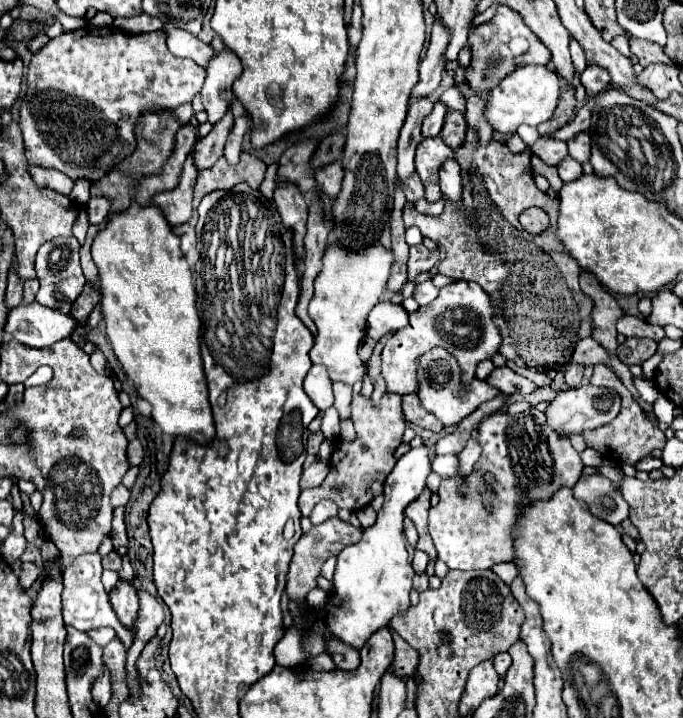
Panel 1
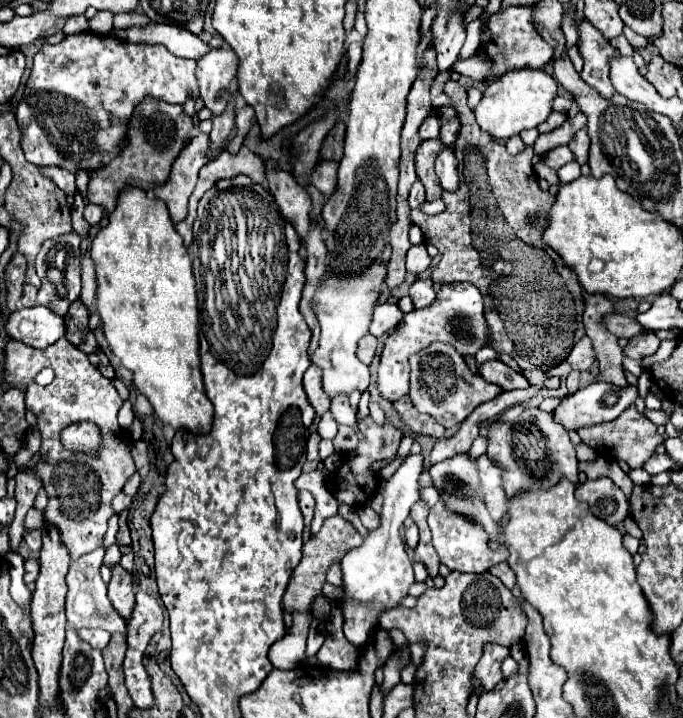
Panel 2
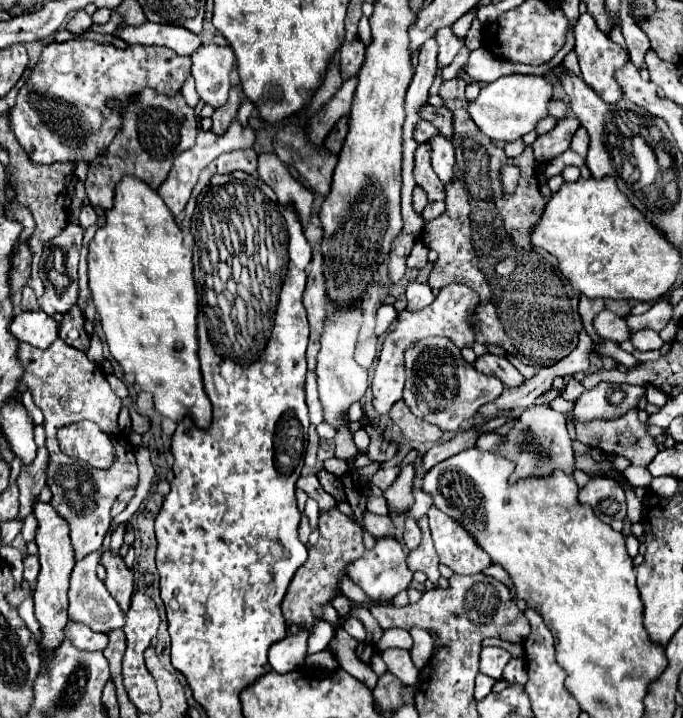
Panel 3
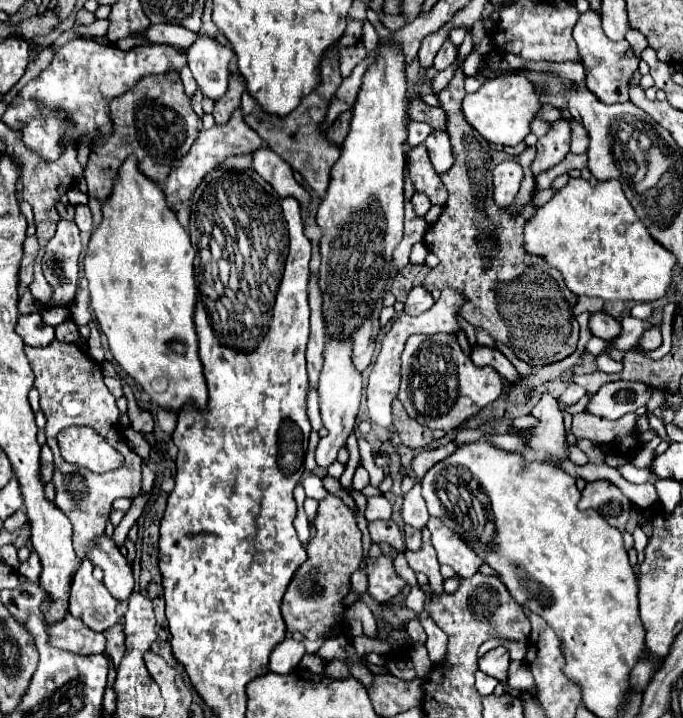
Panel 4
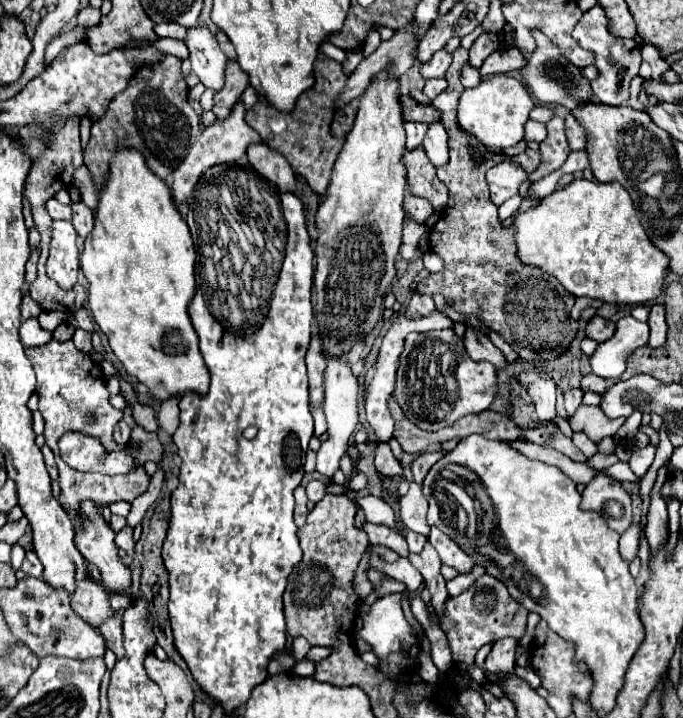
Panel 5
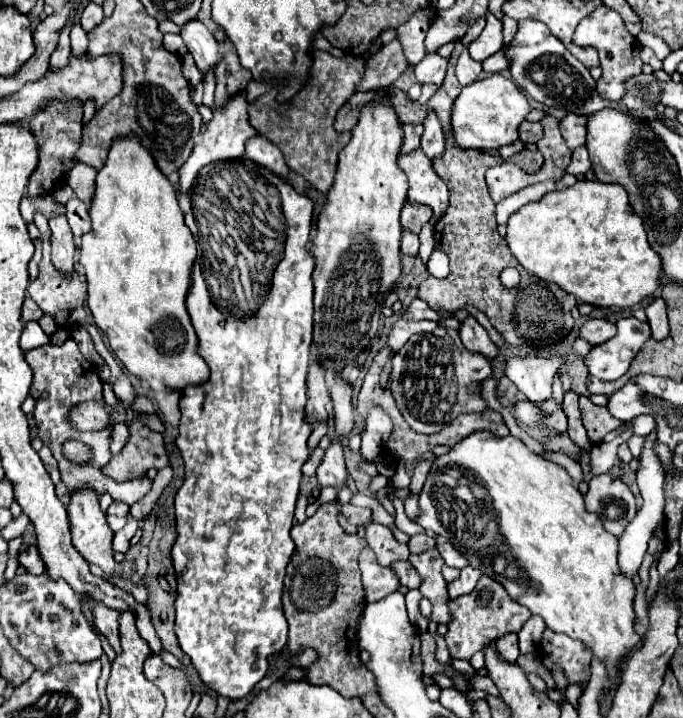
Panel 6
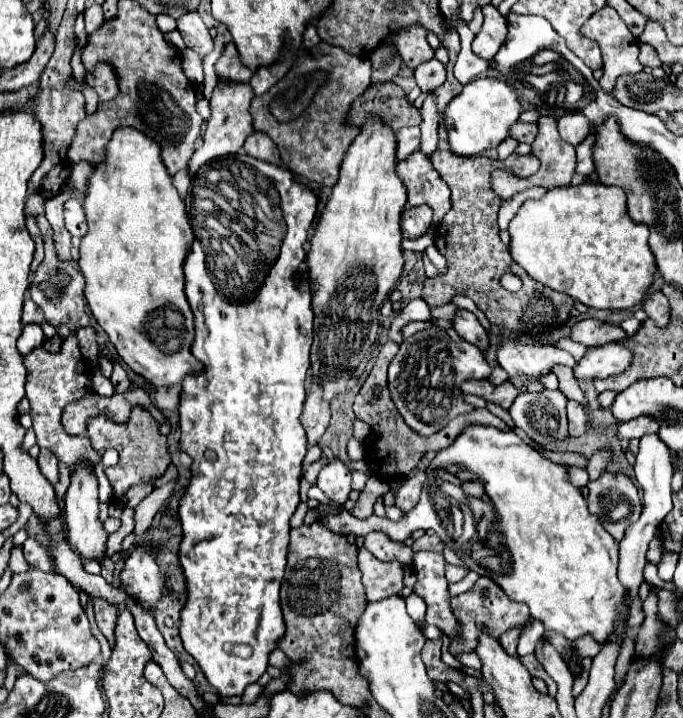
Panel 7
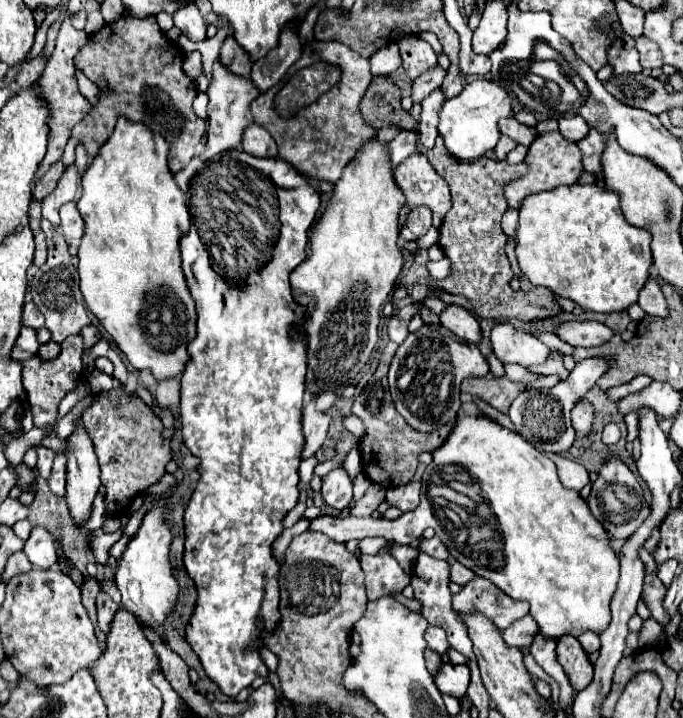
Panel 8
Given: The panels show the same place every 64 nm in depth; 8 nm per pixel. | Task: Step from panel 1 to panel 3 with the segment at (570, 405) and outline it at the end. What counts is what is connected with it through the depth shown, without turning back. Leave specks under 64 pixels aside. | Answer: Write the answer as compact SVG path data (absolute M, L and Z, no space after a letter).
M602 382L592 390L586 390L574 404L574 412L570 414L572 420L616 420L624 416L628 410L638 408L640 398L644 396L642 386L632 384L612 384Z

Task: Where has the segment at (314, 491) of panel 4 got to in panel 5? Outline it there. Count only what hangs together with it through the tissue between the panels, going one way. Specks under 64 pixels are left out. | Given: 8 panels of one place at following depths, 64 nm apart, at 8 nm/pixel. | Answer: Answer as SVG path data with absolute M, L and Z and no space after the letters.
M312 480L308 486L306 486L306 494L308 494L308 498L316 504L316 502L320 502L322 498L324 498L324 494L326 494L326 482L324 480Z

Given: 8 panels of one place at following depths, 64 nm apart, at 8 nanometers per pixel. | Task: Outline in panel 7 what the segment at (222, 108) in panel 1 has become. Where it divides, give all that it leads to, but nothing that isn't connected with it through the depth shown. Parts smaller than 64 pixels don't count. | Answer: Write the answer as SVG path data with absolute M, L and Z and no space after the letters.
M188 12L188 14L180 16L180 20L176 20L176 22L178 22L178 30L188 48L196 50L200 56L204 56L212 50L212 36L208 34L208 28L202 22L198 12Z

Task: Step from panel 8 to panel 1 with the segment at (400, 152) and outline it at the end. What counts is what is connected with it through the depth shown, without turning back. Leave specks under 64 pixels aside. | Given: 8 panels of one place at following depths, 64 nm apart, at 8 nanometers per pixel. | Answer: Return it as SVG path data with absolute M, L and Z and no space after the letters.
M436 102L434 104L434 110L432 110L432 114L430 116L426 116L424 118L424 124L422 124L422 136L424 138L428 138L428 136L438 136L440 134L440 130L442 130L442 124L444 124L444 116L446 116L446 106L444 104L440 104L440 102Z

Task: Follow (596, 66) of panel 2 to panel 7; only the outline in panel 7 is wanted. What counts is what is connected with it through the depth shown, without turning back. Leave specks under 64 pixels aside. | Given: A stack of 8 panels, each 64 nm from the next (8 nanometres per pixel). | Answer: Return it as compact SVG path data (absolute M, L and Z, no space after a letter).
M606 6L602 8L600 12L596 12L584 26L582 26L582 34L596 40L602 48L602 60L604 60L604 76L600 80L600 86L606 90L606 92L612 92L614 88L614 82L618 76L622 74L636 74L642 70L642 64L638 62L638 38L634 38L626 24L622 22L622 18L616 14L614 8Z

